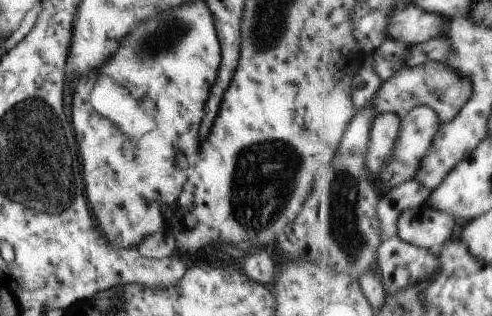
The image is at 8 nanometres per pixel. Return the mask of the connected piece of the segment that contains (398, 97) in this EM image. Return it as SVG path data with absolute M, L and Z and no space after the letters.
M430 62L421 66L405 67L390 81L384 82L373 104L377 114L395 113L401 118L414 108L427 105L437 112L442 123L448 123L462 112L462 108L472 99L473 94L474 83L468 76L463 76L447 62Z

